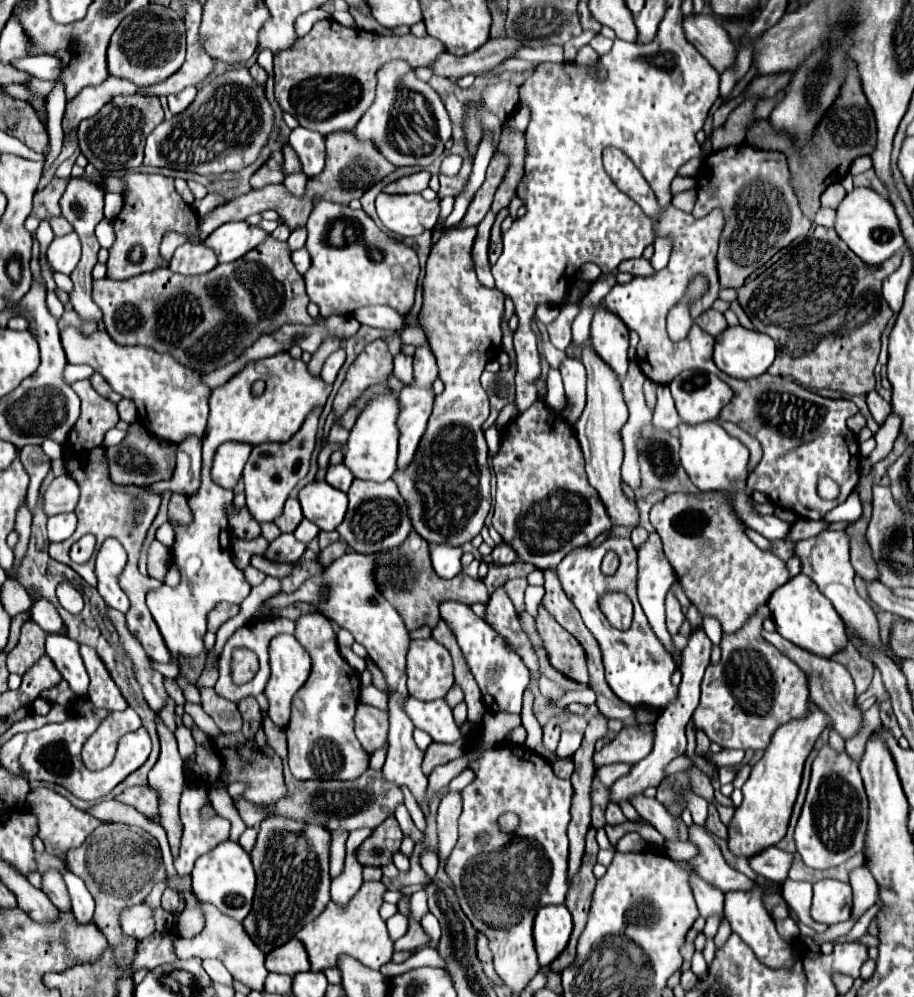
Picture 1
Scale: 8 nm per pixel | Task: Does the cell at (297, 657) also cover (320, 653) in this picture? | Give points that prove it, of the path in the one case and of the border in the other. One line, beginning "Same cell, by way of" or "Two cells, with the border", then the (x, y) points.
Two cells, with the border (285, 729), (291, 718), (293, 697), (304, 686), (312, 669), (310, 655), (300, 642), (296, 640), (294, 635)

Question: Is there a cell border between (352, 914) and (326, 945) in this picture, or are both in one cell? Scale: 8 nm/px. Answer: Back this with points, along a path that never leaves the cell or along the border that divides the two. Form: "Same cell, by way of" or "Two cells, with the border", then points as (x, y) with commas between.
Same cell, by way of (329, 934)

